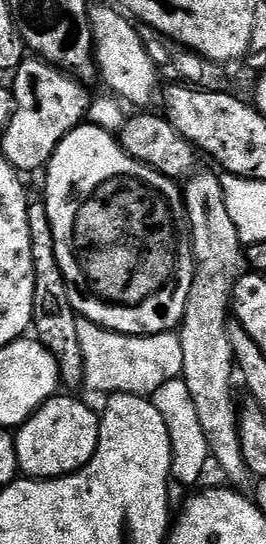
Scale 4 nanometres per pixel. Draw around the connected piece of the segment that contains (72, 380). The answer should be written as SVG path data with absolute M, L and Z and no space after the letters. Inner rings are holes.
M28 203L27 214L29 222L29 254L33 258L33 318L31 319L33 336L40 344L44 344L49 354L57 362L62 387L67 390L75 390L71 388L82 389L84 387L83 366L79 354L79 345L75 342L77 338L77 322L80 317L69 302L67 283L63 280L61 268L57 266L46 203Z

